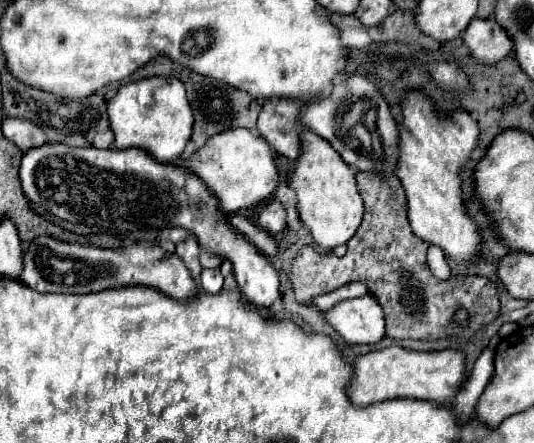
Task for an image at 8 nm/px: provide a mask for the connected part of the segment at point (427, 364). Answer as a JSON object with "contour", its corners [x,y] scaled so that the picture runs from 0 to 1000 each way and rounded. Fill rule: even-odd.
{"contour":[[[727,781],[708,795],[689,795],[667,808],[663,858],[652,894],[667,916],[689,916],[734,898],[805,903],[820,912],[846,912],[861,867],[873,858],[869,799],[861,790],[809,790],[779,795],[753,781]]]}

